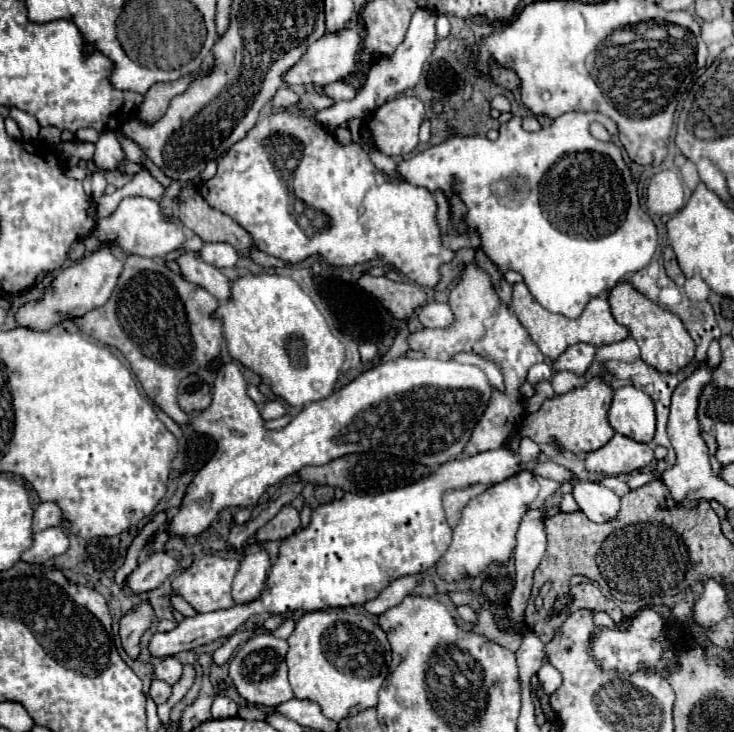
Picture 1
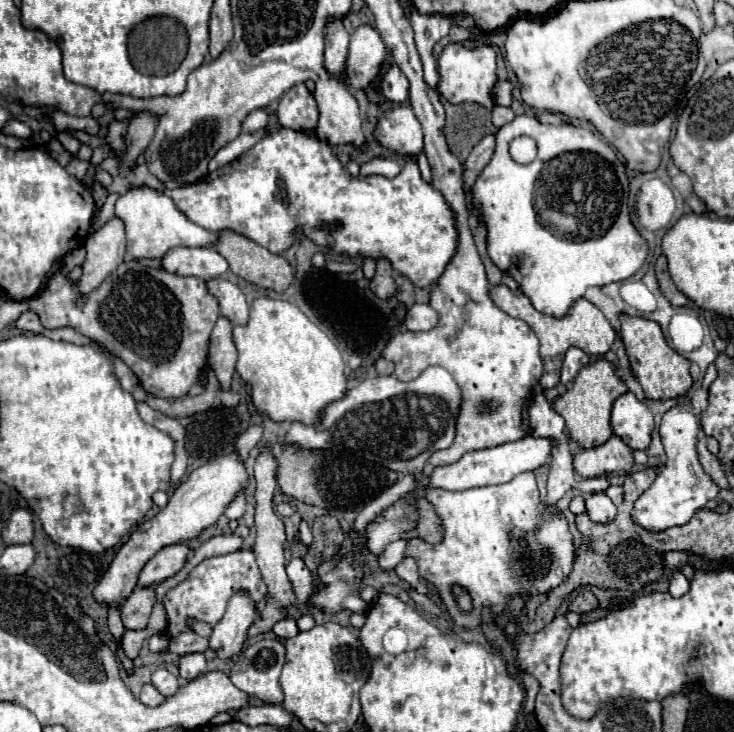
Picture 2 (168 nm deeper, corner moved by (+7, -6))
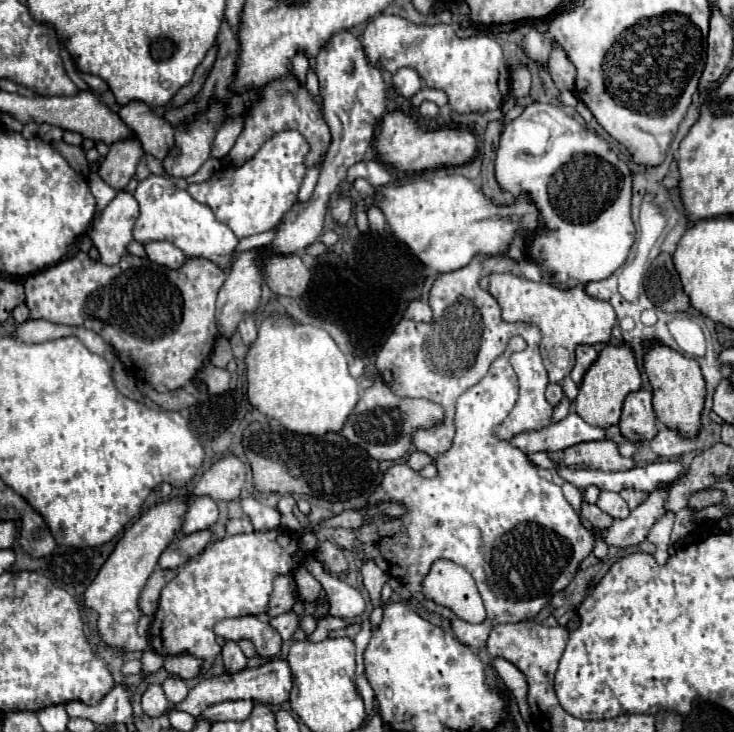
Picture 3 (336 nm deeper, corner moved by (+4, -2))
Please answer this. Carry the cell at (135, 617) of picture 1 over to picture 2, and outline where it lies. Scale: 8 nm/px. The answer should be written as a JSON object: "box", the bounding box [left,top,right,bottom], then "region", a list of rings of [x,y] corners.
{"box":[120,586,156,630],"region":[[[152,586],[146,588],[136,588],[130,598],[122,604],[120,612],[122,612],[122,622],[128,630],[136,630],[136,628],[146,628],[148,618],[152,614],[152,608],[156,604],[156,592]]]}

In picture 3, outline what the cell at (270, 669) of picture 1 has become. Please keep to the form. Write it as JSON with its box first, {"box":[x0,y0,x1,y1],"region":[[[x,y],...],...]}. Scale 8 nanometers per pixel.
{"box":[215,616,283,660],"region":[[[243,616],[243,618],[225,618],[221,622],[215,624],[215,634],[217,636],[227,636],[231,640],[241,640],[241,638],[249,638],[253,640],[257,654],[259,656],[267,656],[269,660],[275,658],[275,646],[281,648],[283,640],[279,636],[277,630],[271,628],[269,622],[257,618],[257,616]]]}

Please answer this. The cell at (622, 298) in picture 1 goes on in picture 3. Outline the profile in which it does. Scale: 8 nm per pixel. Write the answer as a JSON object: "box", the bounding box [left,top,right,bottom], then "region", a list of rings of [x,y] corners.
{"box":[643,340,705,436],"region":[[[649,340],[647,352],[643,358],[643,368],[653,388],[653,408],[659,420],[669,428],[679,430],[685,436],[697,434],[701,426],[699,416],[703,410],[703,400],[705,400],[705,382],[703,382],[703,374],[697,360],[683,356],[681,352],[675,352],[673,348],[657,340]]]}

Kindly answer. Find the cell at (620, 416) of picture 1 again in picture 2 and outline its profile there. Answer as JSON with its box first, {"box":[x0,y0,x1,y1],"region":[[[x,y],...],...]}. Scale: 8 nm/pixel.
{"box":[612,392,654,450],"region":[[[626,392],[614,402],[612,430],[632,450],[646,450],[652,440],[654,416],[644,402],[640,402],[632,392]]]}

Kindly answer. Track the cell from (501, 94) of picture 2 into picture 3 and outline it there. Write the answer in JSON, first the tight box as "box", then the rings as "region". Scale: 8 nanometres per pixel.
{"box":[509,68,531,98],"region":[[[517,68],[511,74],[511,92],[509,94],[513,98],[521,98],[529,94],[529,88],[531,88],[531,72],[527,68]]]}

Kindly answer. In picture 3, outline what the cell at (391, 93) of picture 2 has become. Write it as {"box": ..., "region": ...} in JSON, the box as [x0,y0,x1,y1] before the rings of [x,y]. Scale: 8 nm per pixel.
{"box":[393,68,423,98],"region":[[[399,68],[393,74],[393,88],[397,94],[401,94],[403,98],[411,98],[417,90],[421,90],[423,80],[419,78],[419,74],[411,68]]]}

